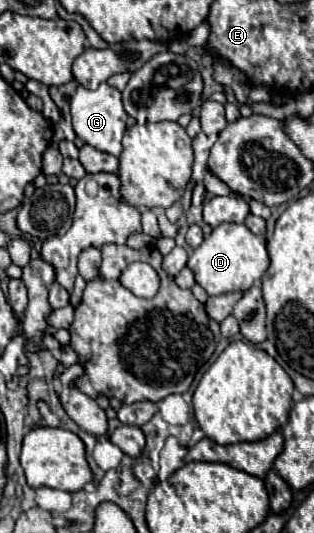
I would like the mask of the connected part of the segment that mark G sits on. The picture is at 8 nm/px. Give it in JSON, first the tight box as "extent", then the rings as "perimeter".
{"extent":[70,83,128,157],"perimeter":[[[102,83],[94,91],[78,87],[76,95],[72,97],[70,107],[72,107],[72,123],[74,123],[76,135],[84,143],[88,143],[88,145],[92,145],[92,147],[96,147],[96,149],[100,149],[104,153],[110,153],[110,155],[118,157],[120,151],[122,151],[122,135],[124,135],[126,119],[128,119],[124,107],[122,107],[120,91],[110,87],[108,83]]]}

